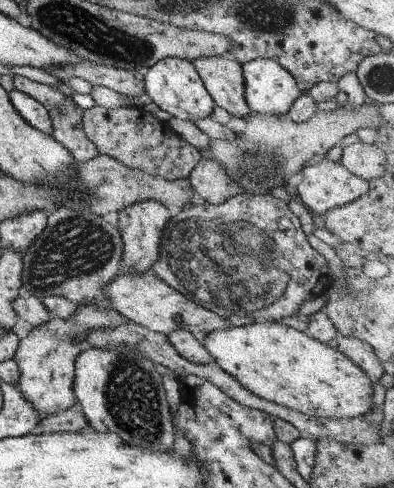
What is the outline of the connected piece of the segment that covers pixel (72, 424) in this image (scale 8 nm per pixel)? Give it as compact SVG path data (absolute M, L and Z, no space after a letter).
M75 400L69 408L54 412L52 415L44 415L38 422L38 428L32 434L77 432L89 426L87 419L81 410L81 405Z

